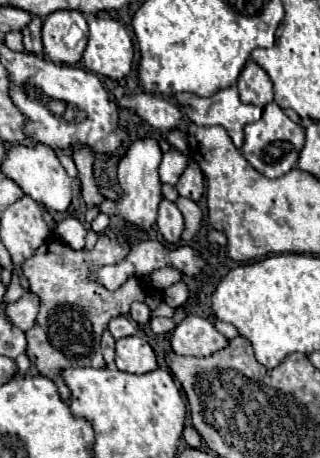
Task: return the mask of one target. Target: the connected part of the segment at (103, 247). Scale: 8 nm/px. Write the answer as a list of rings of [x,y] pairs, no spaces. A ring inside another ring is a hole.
[[[102,234],[92,252],[74,250],[58,240],[48,240],[24,262],[24,274],[30,282],[30,292],[40,298],[40,312],[36,324],[26,332],[28,356],[42,376],[48,376],[58,386],[62,400],[70,402],[70,388],[62,380],[62,370],[70,366],[104,368],[106,362],[100,354],[100,336],[108,328],[110,318],[126,316],[130,304],[144,300],[144,288],[138,278],[130,278],[116,292],[108,292],[102,284],[88,278],[88,268],[102,268],[114,264],[128,254],[128,246],[114,236]]]

